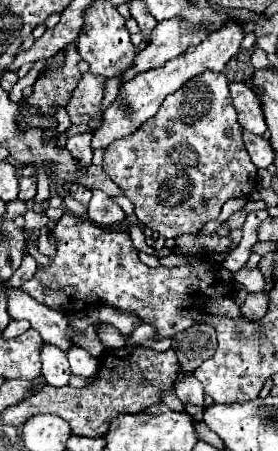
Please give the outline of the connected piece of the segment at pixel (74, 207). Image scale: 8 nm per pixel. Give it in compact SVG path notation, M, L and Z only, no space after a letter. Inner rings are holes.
M69 194L64 197L63 201L67 210L73 215L78 217L84 217L87 215L87 206L73 200L73 198Z

